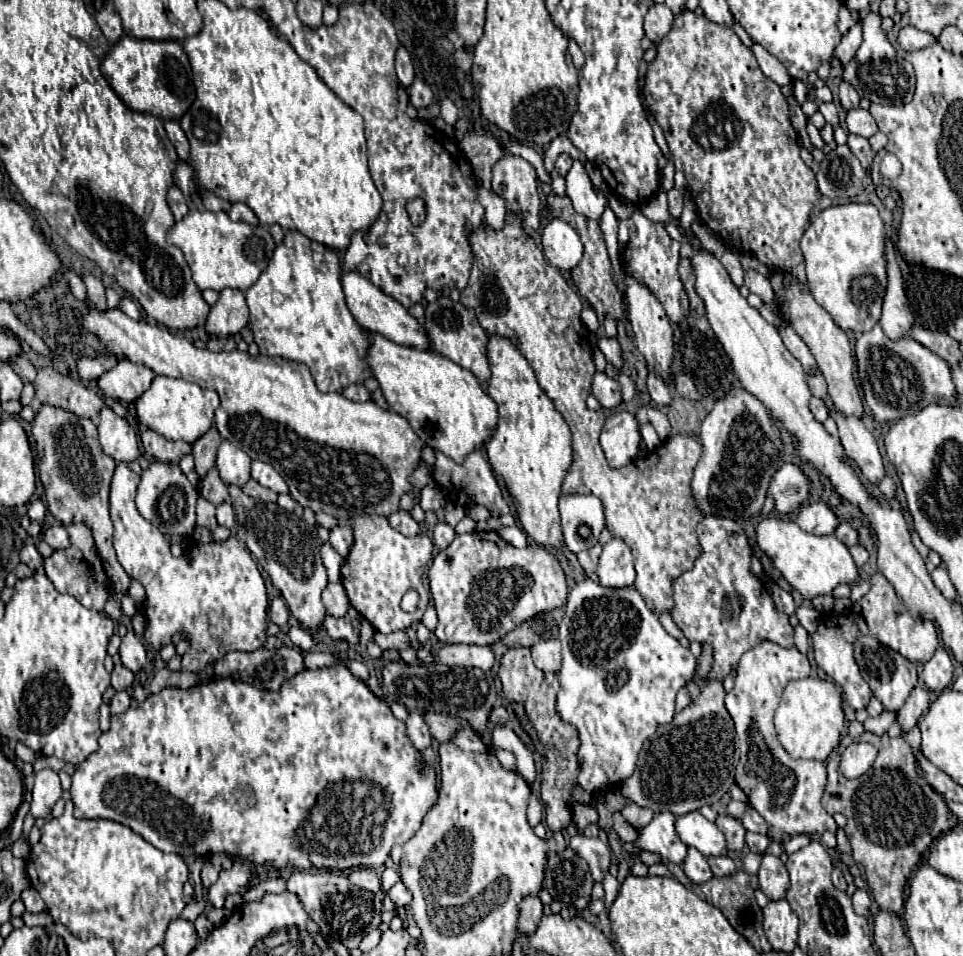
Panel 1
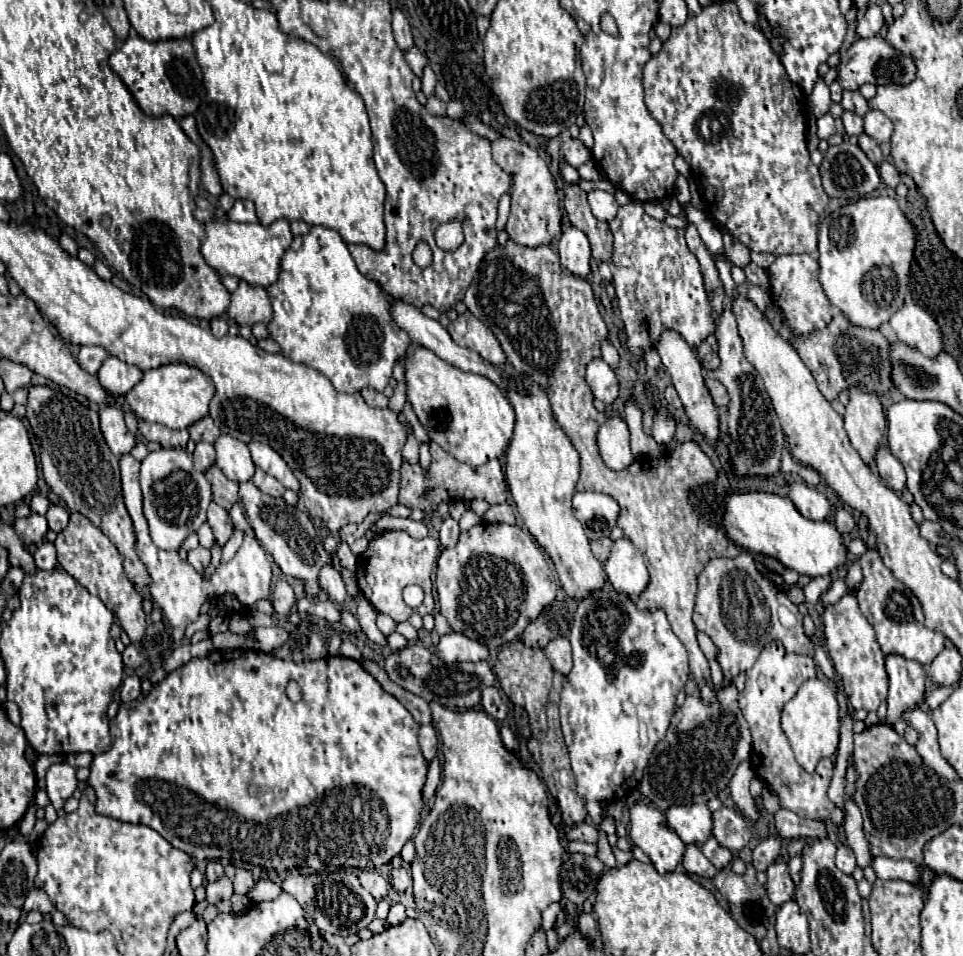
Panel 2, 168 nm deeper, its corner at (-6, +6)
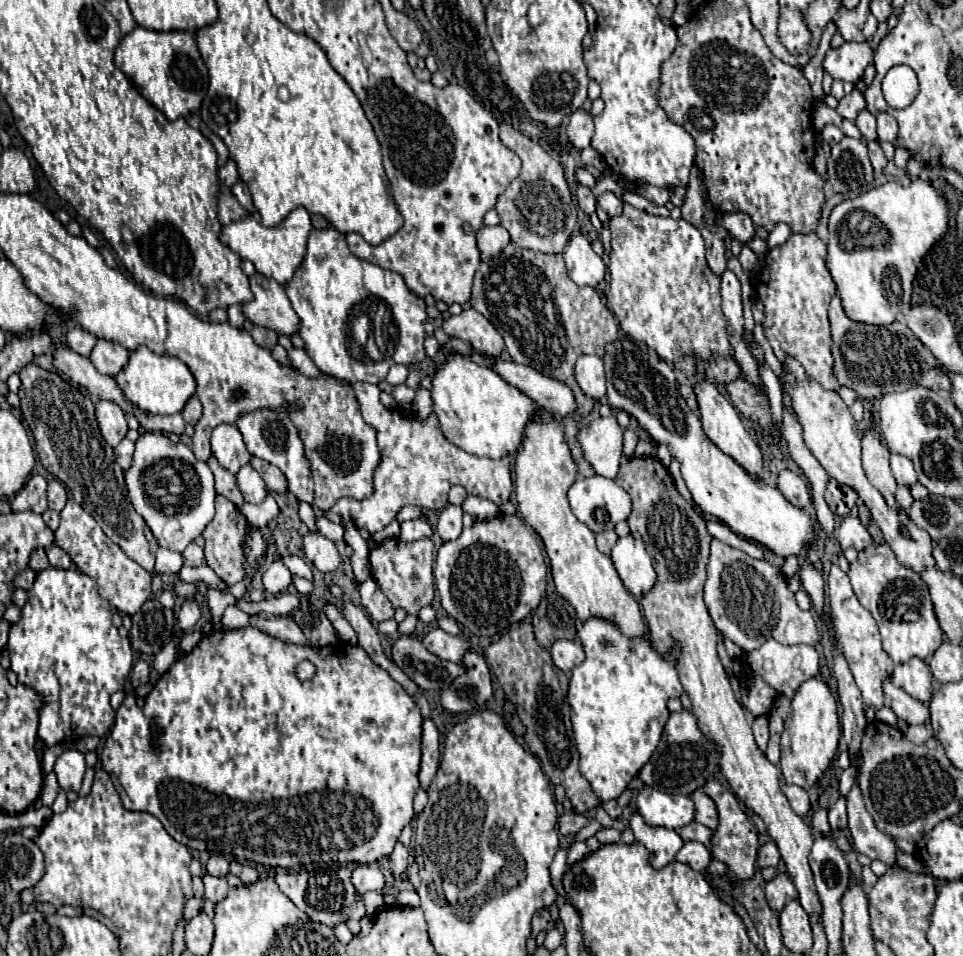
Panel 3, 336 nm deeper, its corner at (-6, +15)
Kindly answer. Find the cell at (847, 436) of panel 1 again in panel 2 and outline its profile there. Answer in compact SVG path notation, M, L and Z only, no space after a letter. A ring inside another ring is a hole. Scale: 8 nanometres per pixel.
M881 447L877 453L877 471L881 475L881 479L885 481L887 487L891 487L893 491L903 491L905 489L905 469L901 465L901 461L891 455L891 451L887 447Z

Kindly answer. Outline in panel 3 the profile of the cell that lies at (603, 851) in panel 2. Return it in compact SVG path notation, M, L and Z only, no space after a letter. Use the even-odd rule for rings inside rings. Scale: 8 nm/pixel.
M589 618L581 622L577 626L577 638L583 646L585 660L577 668L573 668L567 702L571 706L571 724L577 740L577 752L581 756L579 772L581 776L585 776L585 780L593 788L593 794L603 804L607 800L617 798L627 788L627 784L639 774L643 764L649 762L653 750L657 748L663 726L669 718L667 700L673 694L683 692L675 668L679 662L681 648L673 644L673 648L667 654L661 654L649 636L629 638L613 622L601 618Z

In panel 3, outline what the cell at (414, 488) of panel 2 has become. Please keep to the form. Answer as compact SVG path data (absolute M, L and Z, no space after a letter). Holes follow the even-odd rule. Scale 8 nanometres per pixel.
M357 382L353 384L353 388L363 418L377 430L381 464L375 470L373 496L361 502L355 502L351 498L335 502L335 506L325 514L331 522L353 522L357 528L377 532L383 530L391 520L395 520L399 508L405 504L415 504L427 510L443 510L447 506L449 488L455 484L466 487L468 494L487 498L495 504L503 504L511 498L513 482L507 456L499 460L471 456L443 438L433 414L425 422L419 422L415 416L405 416L399 410L387 410L379 400L381 390L375 384Z

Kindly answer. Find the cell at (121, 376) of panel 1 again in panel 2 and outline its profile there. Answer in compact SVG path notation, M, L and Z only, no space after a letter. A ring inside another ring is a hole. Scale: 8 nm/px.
M107 357L97 373L99 383L111 393L111 395L125 395L137 381L141 381L143 371L135 365L129 365L117 357Z

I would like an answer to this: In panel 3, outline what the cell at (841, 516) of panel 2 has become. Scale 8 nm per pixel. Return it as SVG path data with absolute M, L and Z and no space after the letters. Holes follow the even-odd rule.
M829 480L825 500L835 516L845 518L845 516L849 516L851 508L857 504L857 492L851 490L849 486L839 484L837 480Z

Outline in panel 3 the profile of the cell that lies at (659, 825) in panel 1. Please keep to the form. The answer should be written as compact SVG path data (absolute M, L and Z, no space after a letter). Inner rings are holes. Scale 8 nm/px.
M641 814L631 816L631 830L633 830L637 842L641 842L649 850L651 864L657 870L671 864L675 860L675 854L683 846L683 840L675 830L649 826L649 824L645 824Z

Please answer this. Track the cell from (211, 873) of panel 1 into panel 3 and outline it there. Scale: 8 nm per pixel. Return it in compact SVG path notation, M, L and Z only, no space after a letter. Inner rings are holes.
M211 856L207 860L207 866L205 866L207 874L211 876L227 876L229 872L229 862L223 858L223 856Z

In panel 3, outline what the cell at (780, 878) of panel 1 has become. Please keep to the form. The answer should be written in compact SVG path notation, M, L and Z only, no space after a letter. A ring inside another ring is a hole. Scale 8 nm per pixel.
M777 872L773 880L767 882L765 886L765 896L767 896L767 902L773 910L781 910L789 900L797 898L797 888L795 884L791 882L791 878L783 872Z

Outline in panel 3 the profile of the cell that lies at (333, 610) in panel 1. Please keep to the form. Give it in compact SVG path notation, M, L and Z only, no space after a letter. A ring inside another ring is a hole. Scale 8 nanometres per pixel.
M309 532L303 540L305 556L313 562L313 566L319 572L335 572L339 566L339 552L331 540L327 540L323 534Z

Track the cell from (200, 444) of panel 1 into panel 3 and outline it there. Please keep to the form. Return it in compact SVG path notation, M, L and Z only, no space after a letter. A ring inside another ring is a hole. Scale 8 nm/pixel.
M193 396L193 398L187 402L187 406L183 408L183 418L185 418L185 422L187 422L187 424L195 426L195 424L197 424L197 420L201 418L201 412L203 412L201 400L197 400L197 396Z

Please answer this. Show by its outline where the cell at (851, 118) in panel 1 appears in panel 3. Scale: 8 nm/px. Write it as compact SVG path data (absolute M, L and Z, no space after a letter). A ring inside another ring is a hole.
M881 112L877 114L877 136L881 142L895 142L897 138L897 120L887 114L887 112Z

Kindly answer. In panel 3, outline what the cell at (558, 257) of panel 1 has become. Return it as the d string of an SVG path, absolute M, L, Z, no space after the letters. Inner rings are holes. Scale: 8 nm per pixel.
M573 234L563 252L569 276L579 286L597 286L605 278L605 264L583 234Z

